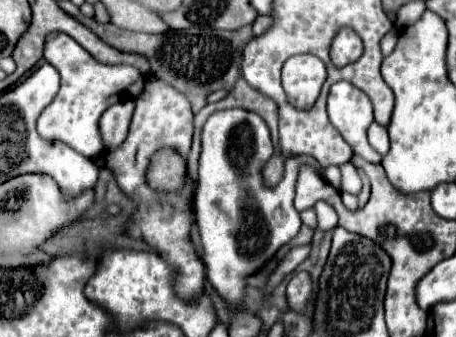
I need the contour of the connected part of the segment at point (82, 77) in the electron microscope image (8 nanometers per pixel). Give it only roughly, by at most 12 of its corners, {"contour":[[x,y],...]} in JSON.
{"contour":[[56,34],[44,58],[62,76],[39,135],[86,158],[106,154],[102,112],[146,84],[134,66],[94,60]]}

